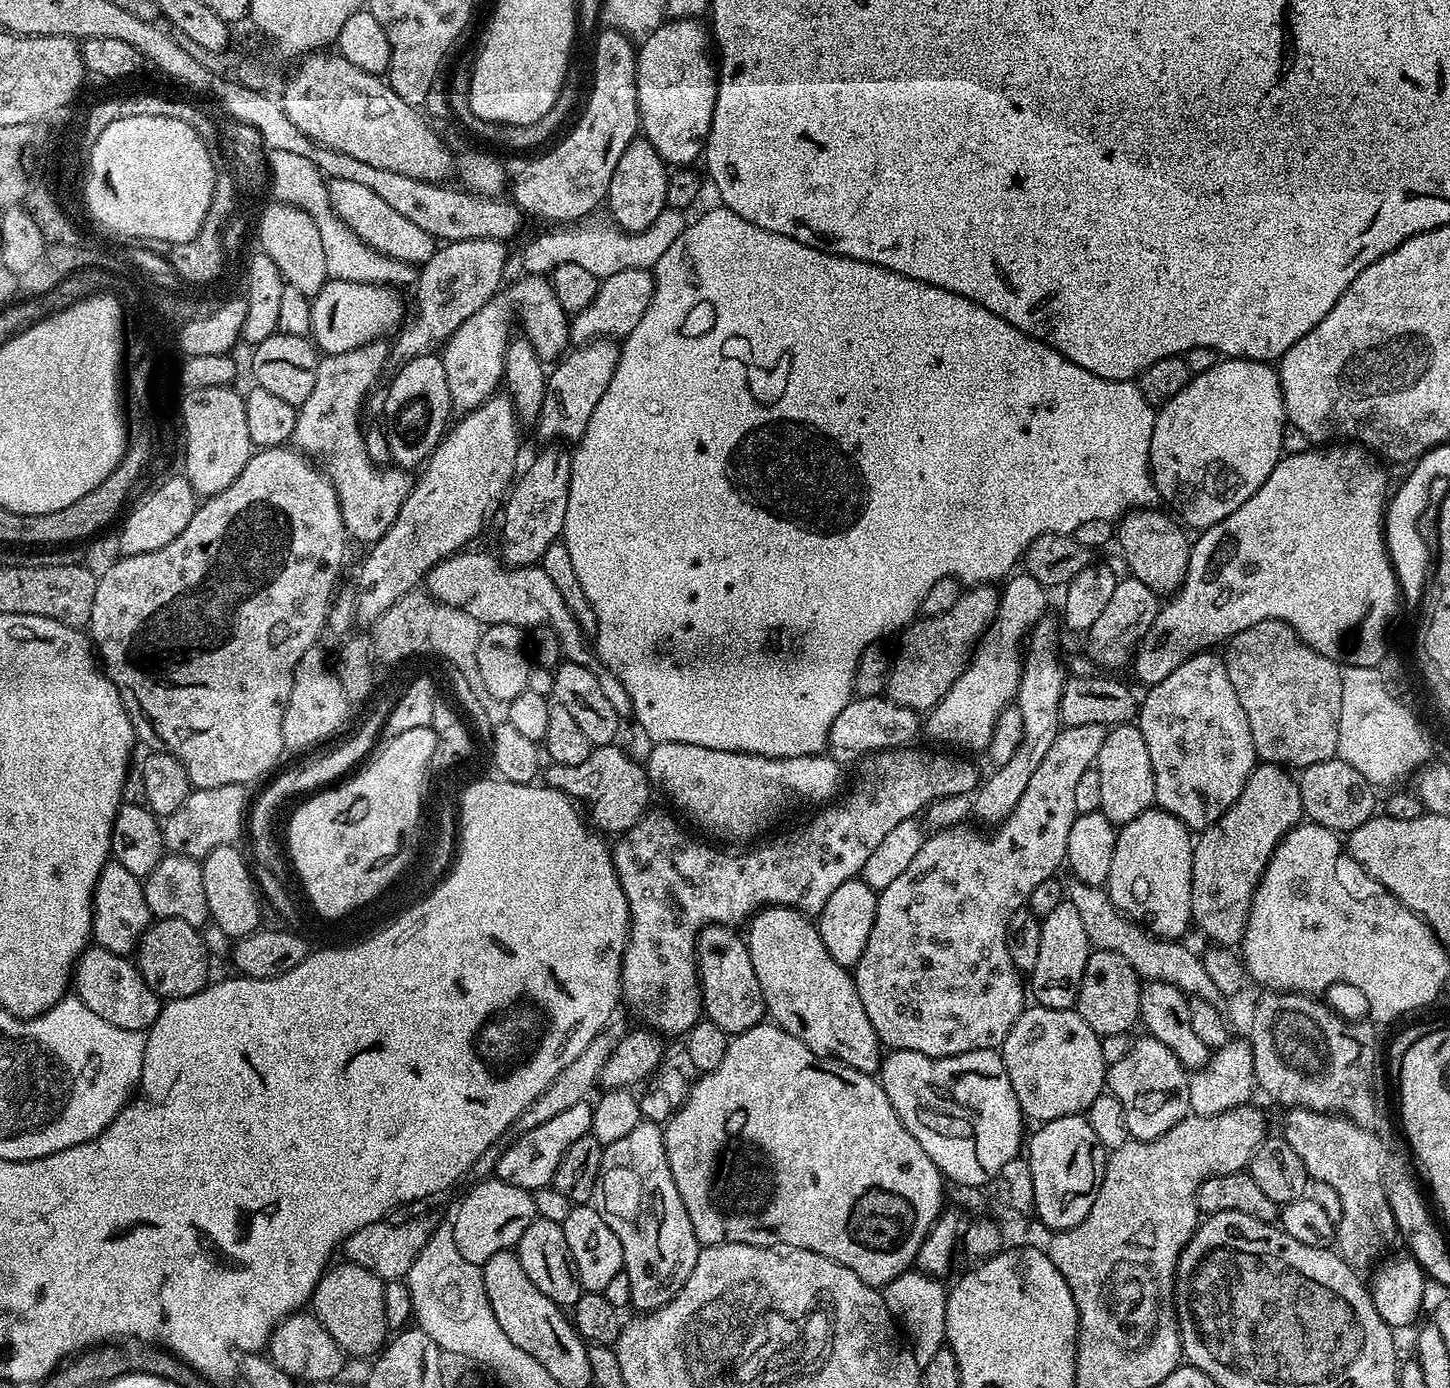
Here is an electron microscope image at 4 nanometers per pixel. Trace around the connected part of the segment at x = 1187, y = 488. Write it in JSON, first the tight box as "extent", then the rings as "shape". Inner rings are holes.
{"extent":[1148,358,1285,530],"shape":[[[1239,358],[1217,359],[1210,370],[1195,373],[1174,398],[1159,405],[1154,434],[1150,434],[1148,459],[1148,469],[1152,472],[1159,499],[1169,500],[1176,507],[1175,515],[1189,529],[1203,530],[1222,522],[1234,514],[1246,498],[1254,495],[1266,478],[1270,478],[1284,452],[1282,430],[1285,423],[1280,373],[1271,363]]]}

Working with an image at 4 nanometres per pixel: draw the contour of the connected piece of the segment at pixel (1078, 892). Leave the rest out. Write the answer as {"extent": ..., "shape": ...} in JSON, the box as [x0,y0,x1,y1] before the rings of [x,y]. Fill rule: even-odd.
{"extent":[1066,879,1226,1006],"shape":[[[1073,879],[1066,888],[1066,899],[1078,909],[1082,918],[1082,926],[1086,926],[1089,945],[1093,949],[1114,950],[1114,954],[1122,954],[1130,966],[1145,981],[1161,980],[1172,984],[1189,997],[1205,1000],[1220,1006],[1226,997],[1218,990],[1210,974],[1206,974],[1206,966],[1199,955],[1195,956],[1180,940],[1162,940],[1153,938],[1141,925],[1131,920],[1112,904],[1112,899],[1103,887],[1095,888]]]}

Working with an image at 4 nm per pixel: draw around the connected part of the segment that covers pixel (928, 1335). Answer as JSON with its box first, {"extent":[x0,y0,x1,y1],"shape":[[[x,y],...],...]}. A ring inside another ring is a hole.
{"extent":[882,1270,949,1370],"shape":[[[909,1270],[898,1274],[898,1278],[885,1284],[882,1289],[884,1301],[890,1310],[892,1319],[902,1329],[921,1370],[930,1366],[934,1354],[938,1354],[938,1350],[946,1344],[944,1331],[946,1330],[949,1289],[940,1280],[943,1279],[926,1272]]]}

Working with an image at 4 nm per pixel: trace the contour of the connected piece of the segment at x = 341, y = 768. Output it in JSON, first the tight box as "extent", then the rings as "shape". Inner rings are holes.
{"extent":[248,715,383,925],"shape":[[[381,715],[378,716],[372,716],[370,717],[364,725],[361,726],[360,730],[348,741],[346,741],[344,744],[336,747],[334,750],[322,754],[318,757],[316,757],[314,760],[310,761],[308,764],[300,767],[300,768],[294,768],[292,770],[288,770],[284,773],[282,773],[258,798],[253,801],[251,810],[248,814],[248,834],[251,834],[256,846],[254,848],[254,856],[256,858],[256,864],[255,860],[252,866],[253,869],[253,877],[255,878],[259,891],[261,892],[261,895],[266,899],[267,905],[269,904],[280,914],[281,918],[290,923],[287,925],[295,925],[294,923],[298,918],[298,912],[294,906],[294,902],[286,888],[286,884],[284,882],[284,864],[286,868],[286,862],[280,847],[279,848],[273,844],[273,836],[272,836],[272,826],[274,824],[274,818],[276,816],[276,812],[278,808],[288,799],[298,795],[302,794],[301,796],[313,793],[314,791],[317,791],[318,789],[321,789],[322,787],[331,785],[332,783],[335,783],[338,779],[341,779],[344,775],[347,775],[346,773],[352,766],[357,767],[372,751],[372,749],[375,747],[375,744],[377,743],[377,740],[379,739],[379,732],[381,730],[381,727],[383,725],[383,717]]]}

